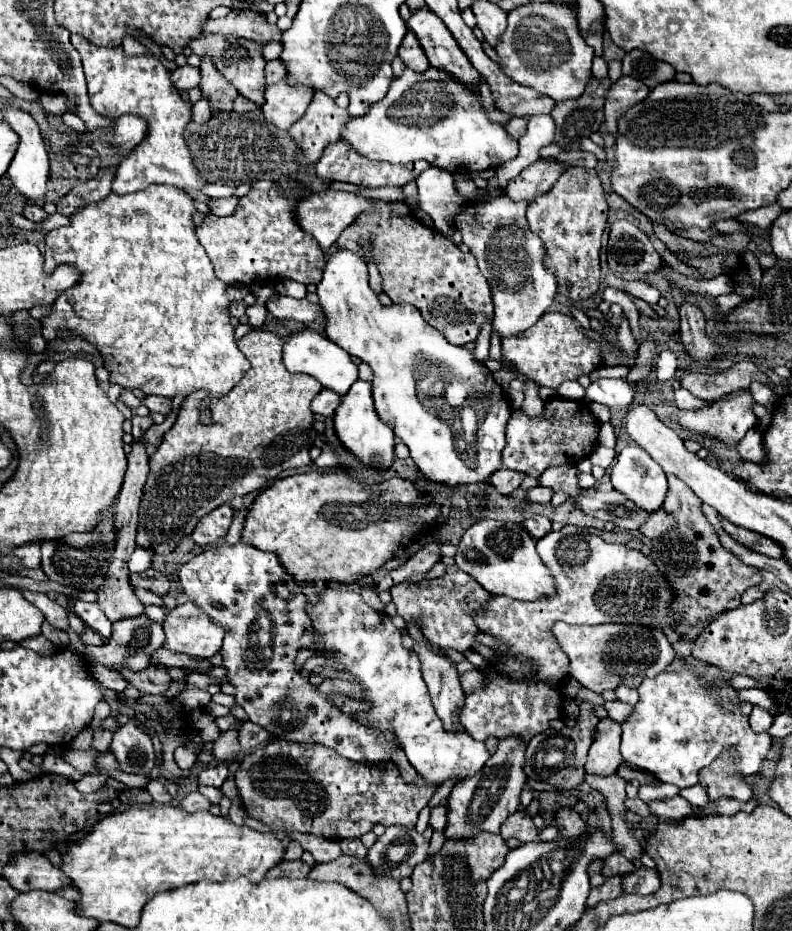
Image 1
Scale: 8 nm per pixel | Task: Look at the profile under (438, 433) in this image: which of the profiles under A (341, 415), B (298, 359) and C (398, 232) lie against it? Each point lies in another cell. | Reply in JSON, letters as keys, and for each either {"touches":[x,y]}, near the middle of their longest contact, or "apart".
{"A":{"touches":[378,415]},"B":{"touches":[339,346]},"C":{"touches":[428,323]}}

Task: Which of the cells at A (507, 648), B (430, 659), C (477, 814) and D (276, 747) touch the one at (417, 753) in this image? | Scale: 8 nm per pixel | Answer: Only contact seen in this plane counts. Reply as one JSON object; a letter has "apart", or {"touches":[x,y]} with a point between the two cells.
{"A":{"touches":[470,735]},"B":{"touches":[429,695]},"C":{"touches":[476,773]},"D":{"touches":[427,782]}}

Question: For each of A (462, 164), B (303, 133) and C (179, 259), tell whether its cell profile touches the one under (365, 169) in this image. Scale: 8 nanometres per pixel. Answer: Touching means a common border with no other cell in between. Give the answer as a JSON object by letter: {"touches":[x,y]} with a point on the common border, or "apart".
{"A":{"touches":[383,160]},"B":{"touches":[324,149]},"C":"apart"}

